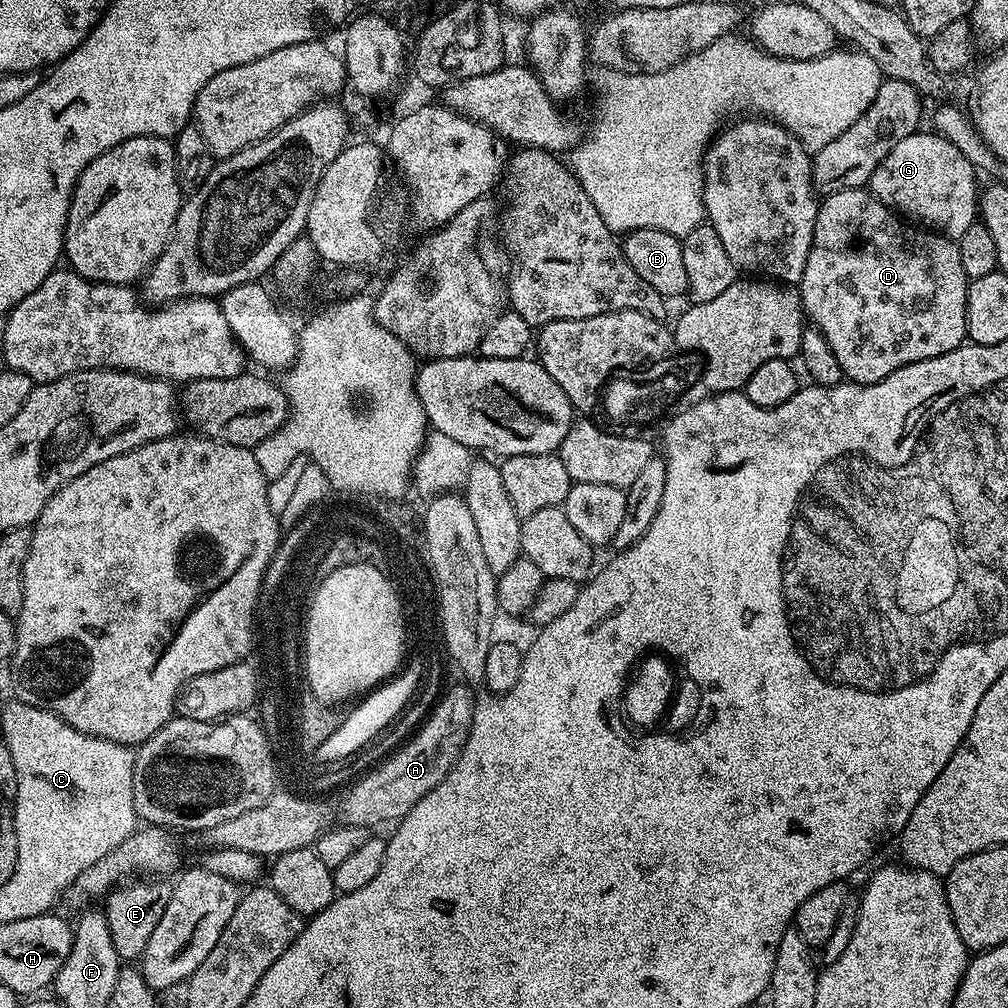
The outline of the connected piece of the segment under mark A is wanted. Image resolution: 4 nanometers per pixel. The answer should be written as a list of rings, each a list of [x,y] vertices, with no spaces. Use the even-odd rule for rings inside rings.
[[[459,683],[435,701],[437,704],[432,717],[417,732],[415,729],[411,739],[400,744],[391,754],[385,755],[373,772],[366,773],[349,790],[344,805],[338,808],[339,815],[340,812],[344,815],[343,823],[372,830],[375,829],[375,824],[391,825],[399,822],[418,801],[430,794],[430,790],[434,790],[434,786],[438,786],[438,782],[442,782],[442,778],[446,778],[470,734],[472,725],[474,692],[468,689],[471,687],[467,683]]]

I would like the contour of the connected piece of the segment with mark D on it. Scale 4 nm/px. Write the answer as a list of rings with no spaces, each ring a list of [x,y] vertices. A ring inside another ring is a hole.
[[[867,187],[832,192],[819,205],[814,238],[798,291],[807,319],[829,342],[851,383],[885,380],[902,366],[938,358],[965,343],[969,278],[966,270],[962,270],[955,239],[905,222]]]

